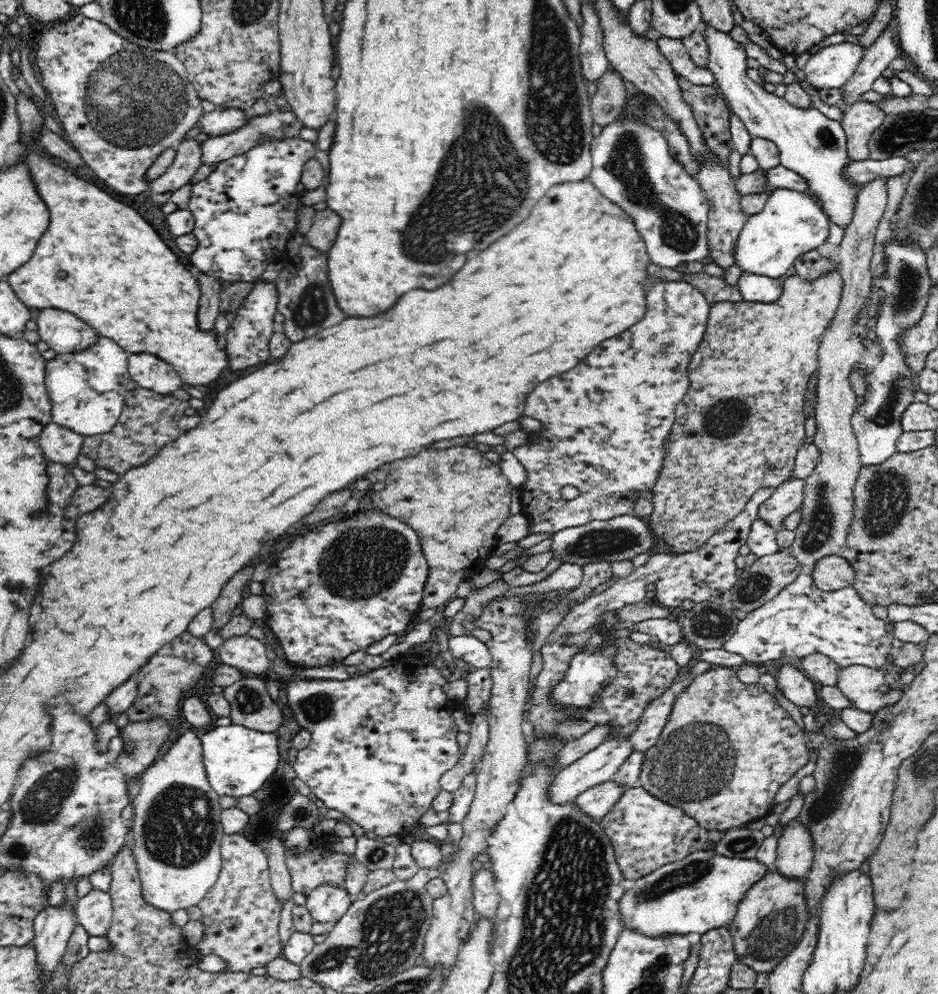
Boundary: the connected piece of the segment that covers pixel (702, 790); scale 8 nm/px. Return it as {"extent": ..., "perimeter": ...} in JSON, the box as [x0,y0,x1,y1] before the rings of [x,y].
{"extent":[638,667,813,831],"perimeter":[[[713,667],[696,675],[677,696],[660,738],[645,751],[638,785],[654,797],[682,809],[709,830],[726,831],[765,818],[778,790],[813,759],[802,729],[760,683],[744,684],[733,667]]]}

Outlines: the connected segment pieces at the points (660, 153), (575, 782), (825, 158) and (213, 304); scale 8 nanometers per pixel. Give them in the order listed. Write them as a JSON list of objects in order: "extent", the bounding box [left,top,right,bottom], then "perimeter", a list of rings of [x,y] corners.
[{"extent":[588,92,709,269],"perimeter":[[[636,92],[626,108],[625,118],[616,118],[592,139],[592,172],[588,180],[634,220],[651,262],[675,269],[681,262],[700,261],[709,255],[706,232],[709,204],[695,178],[670,156],[662,133],[633,120],[638,108],[646,108],[642,103],[646,98],[650,102],[650,96]]]},{"extent":[548,738,634,804],"perimeter":[[[612,738],[612,740],[606,740],[590,750],[590,752],[584,753],[582,758],[577,758],[576,762],[570,763],[563,769],[560,769],[550,783],[548,788],[549,802],[554,804],[566,804],[566,802],[573,802],[582,792],[586,792],[590,788],[599,786],[603,782],[611,780],[613,774],[619,769],[619,766],[624,764],[624,761],[634,752],[628,738]]]},{"extent":[704,24,860,229],"perimeter":[[[706,24],[704,36],[709,47],[706,68],[715,77],[718,90],[722,91],[731,113],[740,118],[752,137],[774,142],[779,150],[780,169],[792,170],[800,175],[806,181],[809,192],[821,204],[823,213],[832,223],[845,229],[852,222],[860,185],[845,178],[845,167],[852,160],[848,159],[846,133],[840,121],[827,118],[815,108],[812,101],[810,108],[803,110],[792,106],[784,98],[768,93],[762,85],[753,82],[747,76],[749,57],[745,47],[734,41],[729,34]]]},{"extent":[198,271,221,330],"perimeter":[[[202,271],[198,273],[198,282],[200,282],[200,290],[202,290],[202,298],[200,298],[200,312],[198,312],[198,322],[204,330],[213,328],[216,317],[220,313],[220,287],[221,280],[214,276],[210,276]]]}]

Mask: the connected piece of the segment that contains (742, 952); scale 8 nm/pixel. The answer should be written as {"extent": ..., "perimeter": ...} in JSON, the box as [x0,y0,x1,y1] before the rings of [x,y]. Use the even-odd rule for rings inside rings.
{"extent":[725,867,808,974],"perimeter":[[[770,867],[767,873],[746,891],[737,906],[737,913],[725,926],[732,935],[738,962],[750,966],[758,974],[769,973],[796,948],[808,922],[804,879],[788,878],[778,869]]]}

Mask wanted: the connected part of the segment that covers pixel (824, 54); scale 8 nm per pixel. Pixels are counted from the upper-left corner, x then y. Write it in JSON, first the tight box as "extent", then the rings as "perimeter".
{"extent":[804,42,865,89],"perimeter":[[[844,42],[814,53],[804,66],[806,81],[816,89],[842,88],[858,69],[865,51],[862,45]]]}

